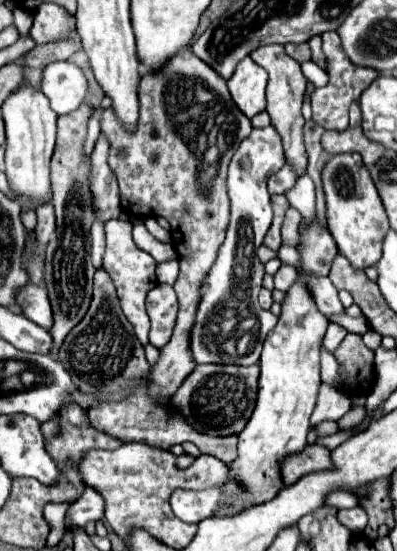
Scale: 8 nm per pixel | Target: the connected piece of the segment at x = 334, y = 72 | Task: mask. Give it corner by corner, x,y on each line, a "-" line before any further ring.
327,32
321,34
323,38
323,52
327,58
327,74
329,74
329,82
323,88
317,88
311,94
311,106
313,106
313,120
317,124
321,124
325,130
345,130
349,124
349,106
351,102
359,100
361,92
377,78
381,76
381,72
367,68
367,66
357,66
353,64
341,46
341,38
337,32

